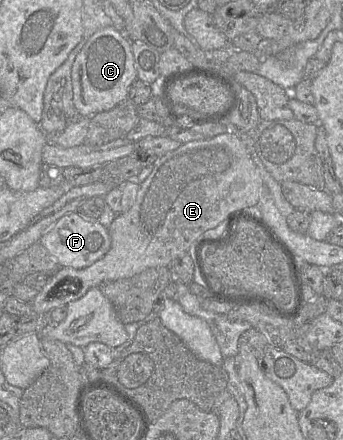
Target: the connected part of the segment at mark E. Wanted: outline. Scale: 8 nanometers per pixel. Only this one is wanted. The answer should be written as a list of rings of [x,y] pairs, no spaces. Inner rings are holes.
[[[230,130],[210,139],[191,141],[180,145],[174,151],[158,157],[149,176],[140,183],[135,202],[126,212],[118,214],[108,232],[111,239],[109,251],[92,265],[75,269],[60,267],[51,279],[32,300],[31,307],[38,315],[48,315],[57,307],[80,299],[92,287],[98,287],[104,281],[115,281],[132,277],[148,268],[169,267],[178,256],[188,254],[196,249],[199,241],[207,237],[206,231],[216,228],[231,216],[242,212],[256,210],[263,198],[263,182],[245,143],[236,130]],[[79,280],[80,289],[69,293],[70,286],[65,282]]]

